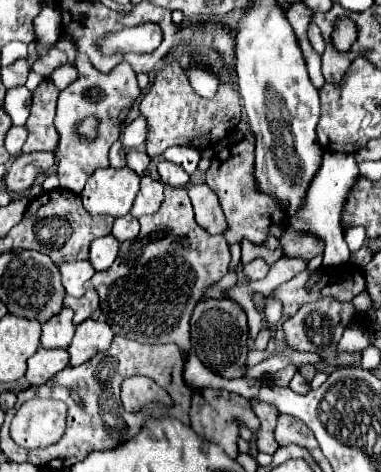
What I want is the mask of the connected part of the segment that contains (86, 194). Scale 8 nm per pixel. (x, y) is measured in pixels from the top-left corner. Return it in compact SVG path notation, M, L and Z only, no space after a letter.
M99 168L87 180L81 200L89 214L109 214L113 218L129 214L139 192L139 176L131 168Z

